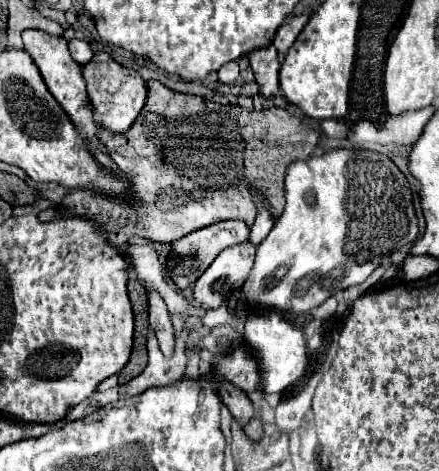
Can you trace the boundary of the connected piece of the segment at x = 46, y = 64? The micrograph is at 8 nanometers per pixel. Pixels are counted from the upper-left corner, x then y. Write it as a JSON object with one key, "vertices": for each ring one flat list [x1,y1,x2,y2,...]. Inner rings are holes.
{"vertices":[[25,30,23,32,23,44,25,44,25,50,29,52,29,56,33,58,33,62,37,64,45,86,49,88,53,98,61,104,61,108,65,110,65,114,69,116,69,120,73,122,73,126,77,128,81,138,85,138,85,140,95,138,97,126,93,120,93,110,91,110,87,88,85,88,83,68,79,62,75,62,71,58,69,48,67,48,67,40,61,36,51,36,51,34,41,32,41,30]]}

